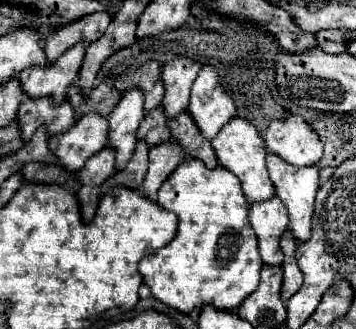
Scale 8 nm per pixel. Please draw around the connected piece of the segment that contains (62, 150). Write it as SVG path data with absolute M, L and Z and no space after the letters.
M99 113L83 115L69 131L51 135L51 151L69 171L79 171L99 149L107 147L109 119Z

